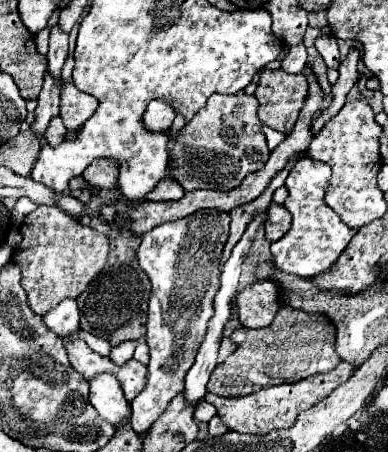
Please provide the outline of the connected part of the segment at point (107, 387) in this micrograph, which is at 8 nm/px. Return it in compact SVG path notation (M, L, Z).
M99 374L91 382L91 404L105 422L121 428L131 416L131 406L123 396L121 384L111 374Z

